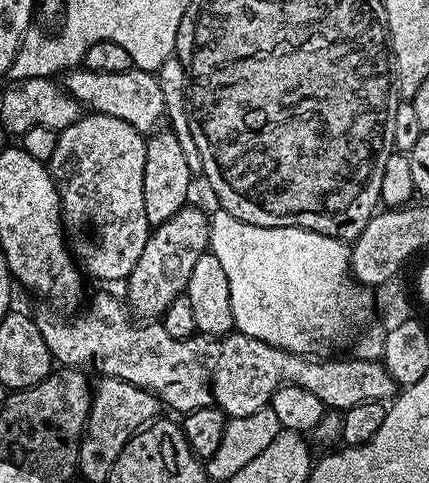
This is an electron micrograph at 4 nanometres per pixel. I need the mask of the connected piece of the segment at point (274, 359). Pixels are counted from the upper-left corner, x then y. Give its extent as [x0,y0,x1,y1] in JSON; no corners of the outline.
[36,294,399,418]

